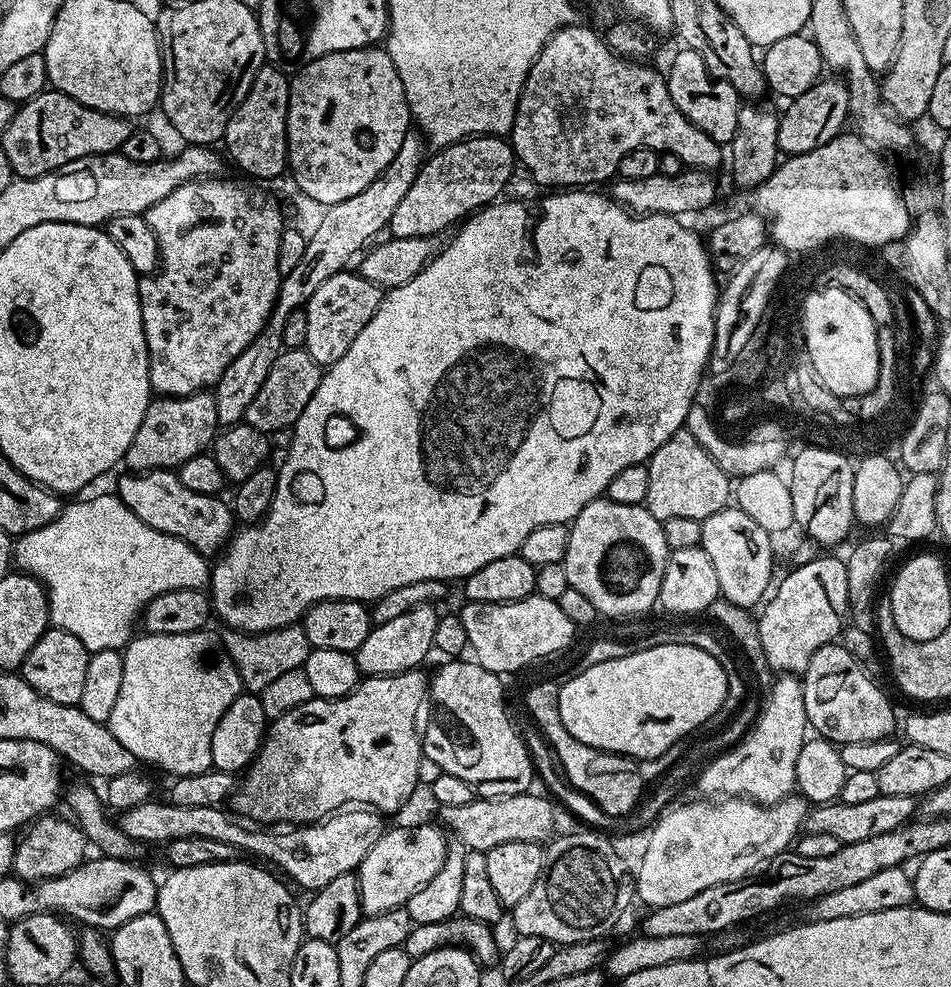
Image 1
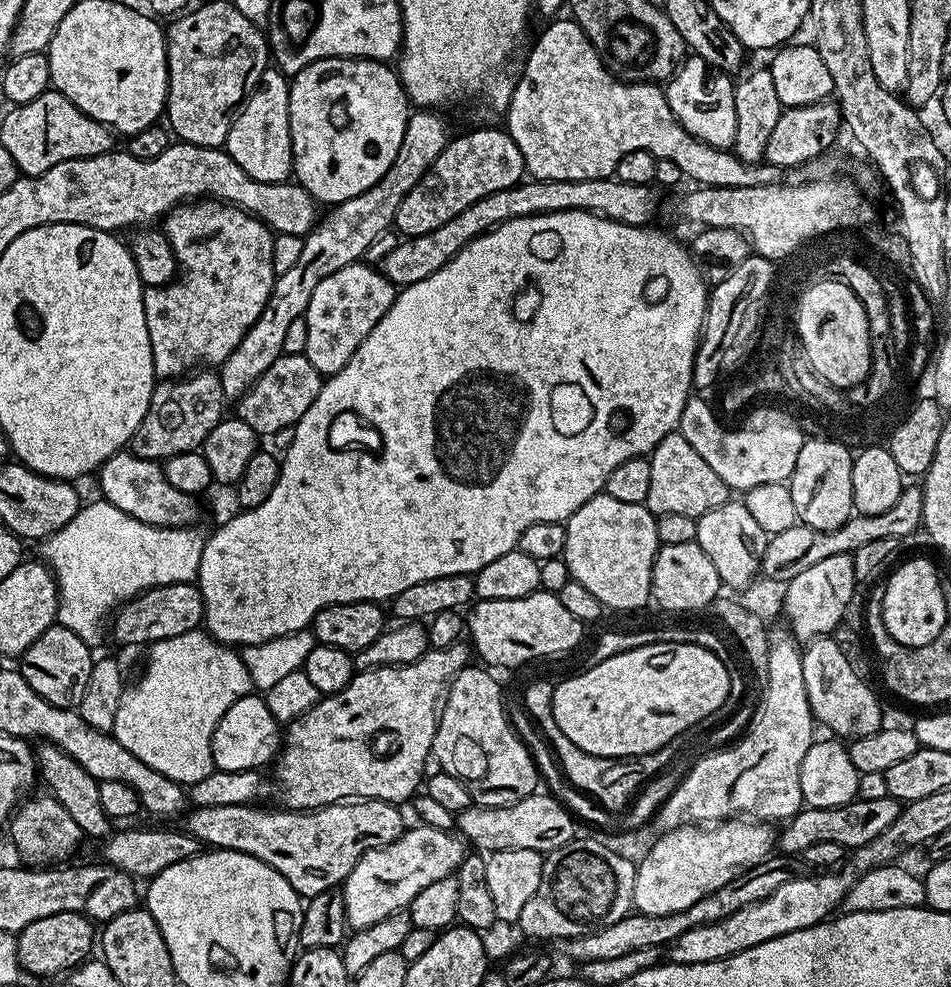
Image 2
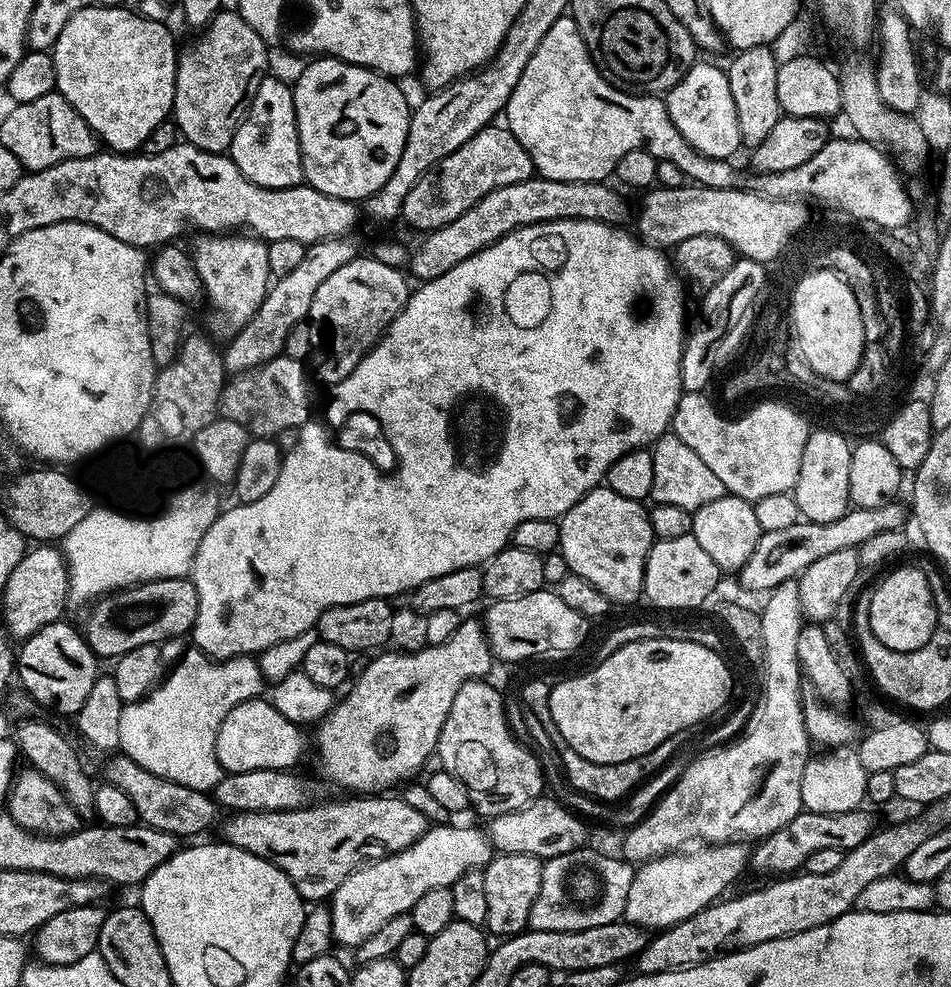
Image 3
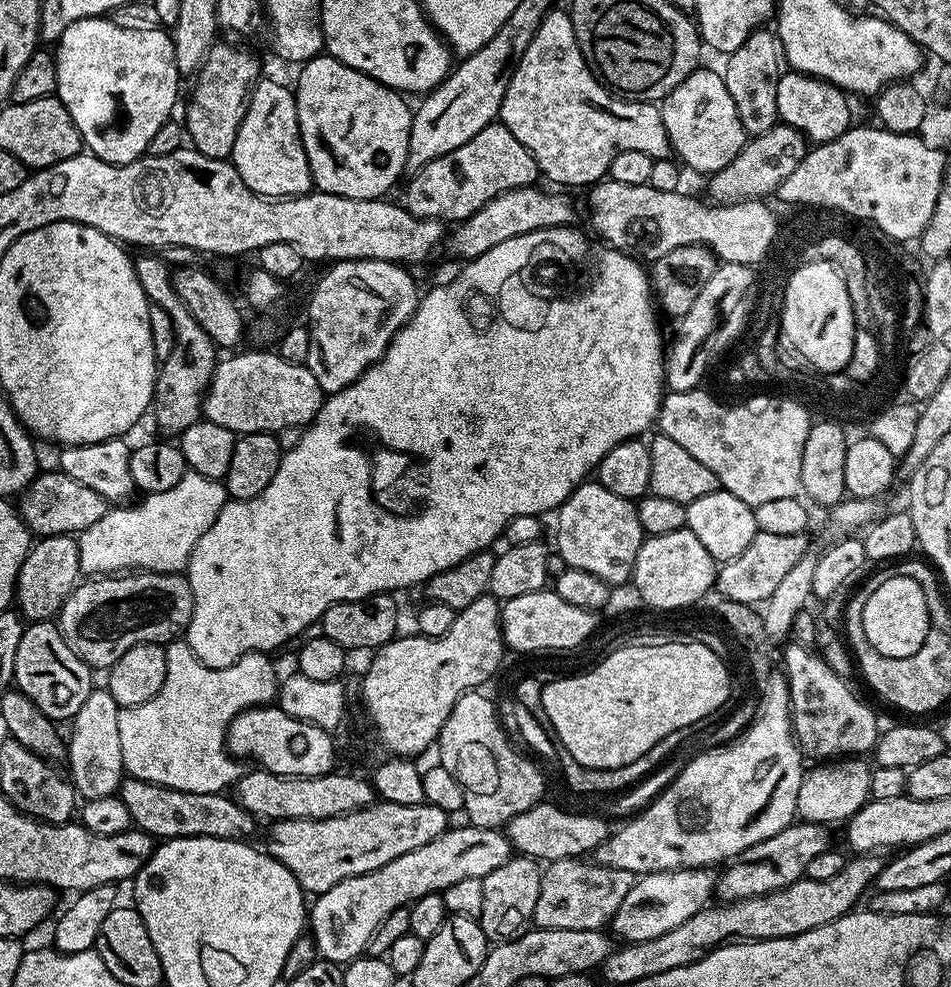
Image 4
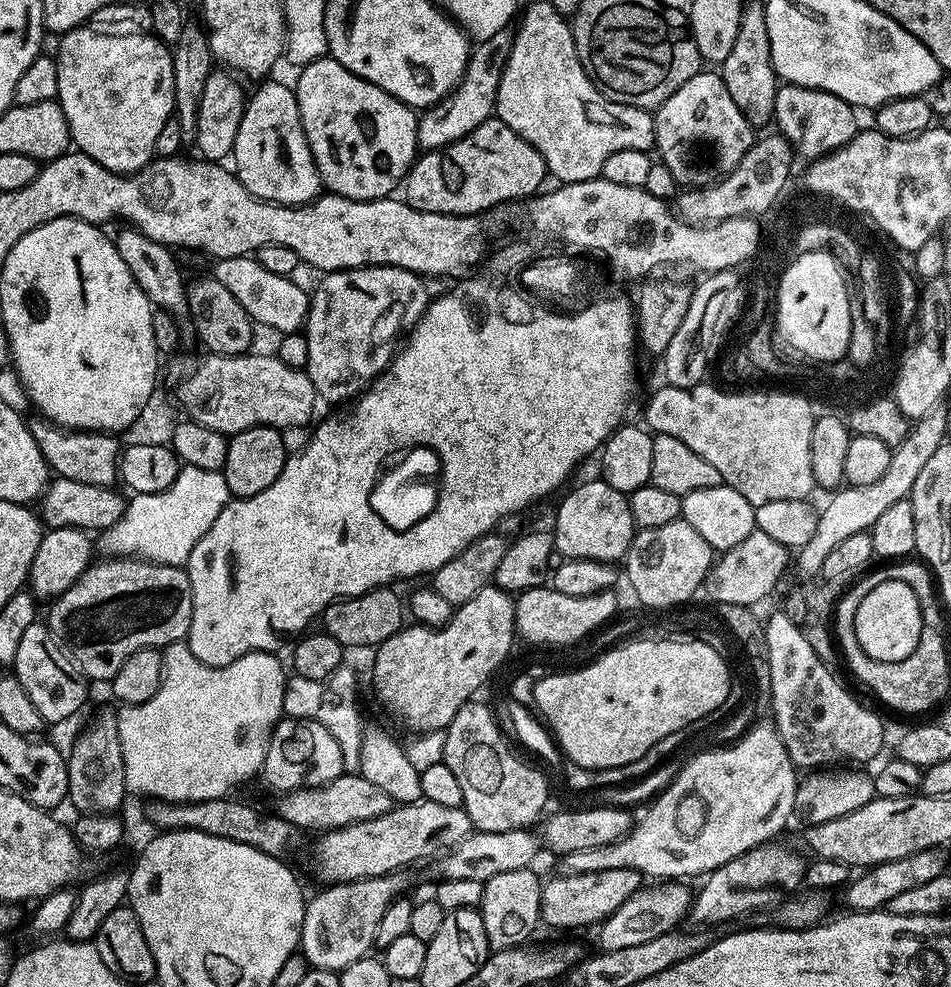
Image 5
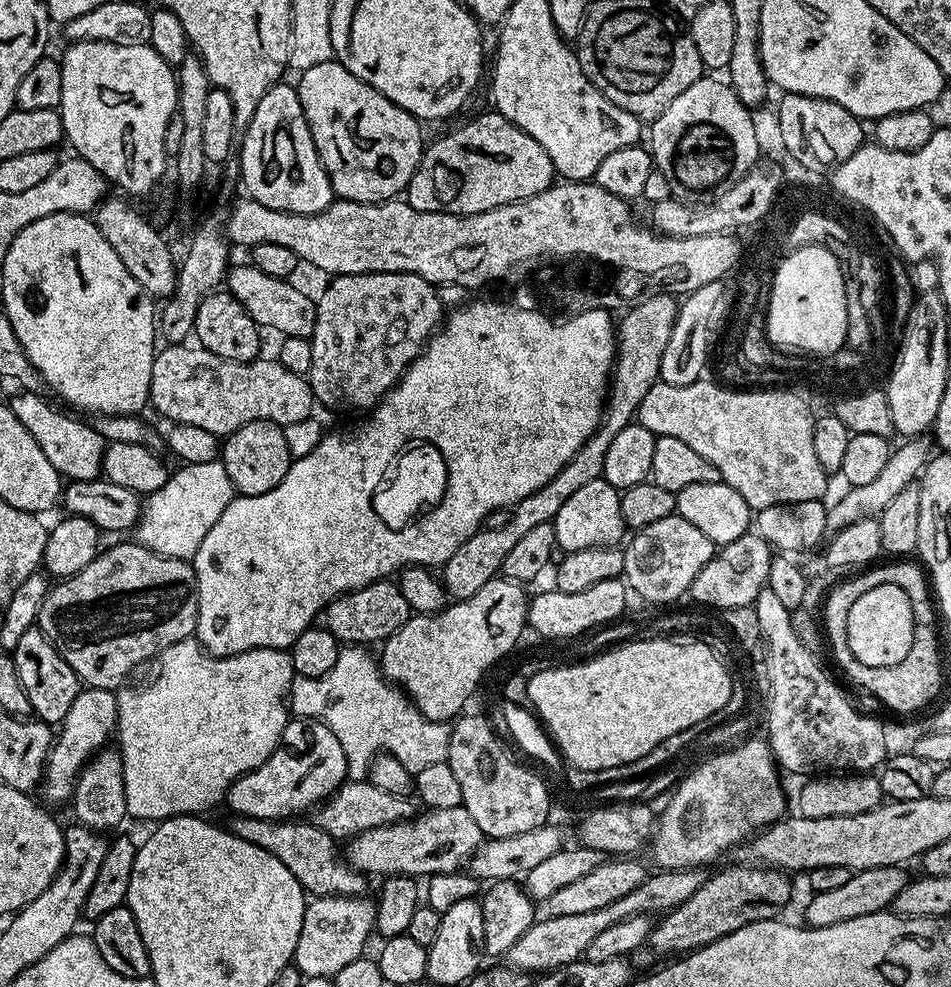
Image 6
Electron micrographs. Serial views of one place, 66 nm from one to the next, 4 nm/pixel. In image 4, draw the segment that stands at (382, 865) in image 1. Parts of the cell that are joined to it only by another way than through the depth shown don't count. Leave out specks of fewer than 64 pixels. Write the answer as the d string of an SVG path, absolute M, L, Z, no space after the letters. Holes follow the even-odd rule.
M449 827L434 842L426 846L418 846L418 850L410 850L410 854L402 854L402 858L394 858L394 862L386 862L378 870L370 870L370 874L358 874L354 878L346 878L338 882L338 886L330 886L330 890L319 893L315 897L316 905L310 908L310 935L316 946L319 959L329 960L331 964L345 965L349 960L365 955L370 938L394 914L394 910L408 908L418 898L431 892L443 893L444 889L454 886L454 882L462 882L462 878L478 878L483 880L490 870L498 870L502 862L506 862L514 852L512 843L503 831L495 828Z

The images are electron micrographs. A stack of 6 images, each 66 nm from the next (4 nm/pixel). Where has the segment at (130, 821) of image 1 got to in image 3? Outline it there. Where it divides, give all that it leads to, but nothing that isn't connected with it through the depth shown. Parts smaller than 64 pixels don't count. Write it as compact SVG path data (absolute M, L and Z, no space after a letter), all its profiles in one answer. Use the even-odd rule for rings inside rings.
M360 794L357 795L355 798L348 798L352 800L336 800L333 804L319 804L319 802L313 803L311 806L306 808L295 808L294 810L274 810L273 812L234 812L228 815L225 815L225 820L223 817L222 823L219 825L218 833L220 832L219 839L223 841L223 843L229 844L230 846L238 846L238 850L246 850L250 854L254 854L258 858L262 858L266 862L270 862L274 866L278 866L278 870L282 870L282 874L286 874L290 879L292 879L292 885L298 890L298 894L302 897L303 900L306 902L324 902L331 897L333 892L338 890L338 886L345 880L351 872L355 872L357 868L363 868L365 864L373 861L373 860L381 860L384 856L389 856L390 854L398 854L402 850L406 850L406 846L410 846L414 842L418 842L418 838L422 838L422 834L428 831L430 827L430 821L424 817L424 812L420 808L415 808L414 805L411 804L408 800L403 800L400 796L392 796L396 794Z

